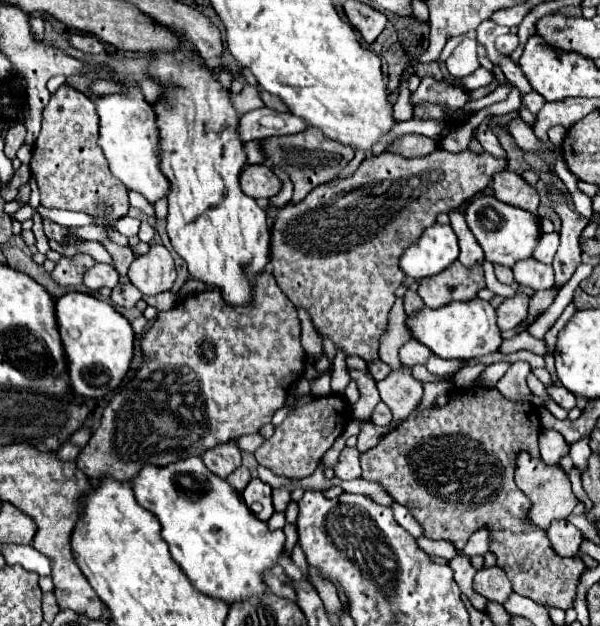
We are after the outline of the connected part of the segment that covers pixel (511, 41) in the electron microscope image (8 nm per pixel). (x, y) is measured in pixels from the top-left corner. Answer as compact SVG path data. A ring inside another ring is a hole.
M512 33L502 35L500 39L496 39L496 49L498 49L502 55L510 55L516 47L518 47L518 37L512 35Z

